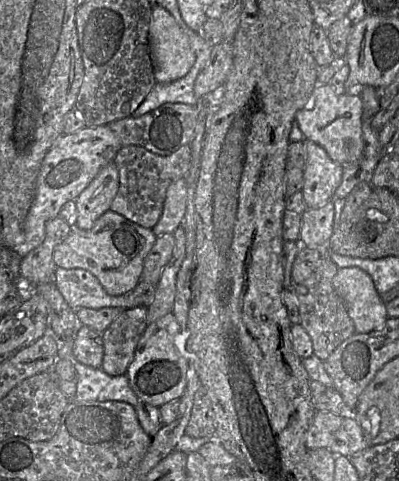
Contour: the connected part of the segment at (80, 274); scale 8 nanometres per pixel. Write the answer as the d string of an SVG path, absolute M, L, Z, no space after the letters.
M57 267L54 283L75 312L79 308L118 307L130 309L138 306L132 292L118 296L110 295L105 291L97 277L82 268Z

